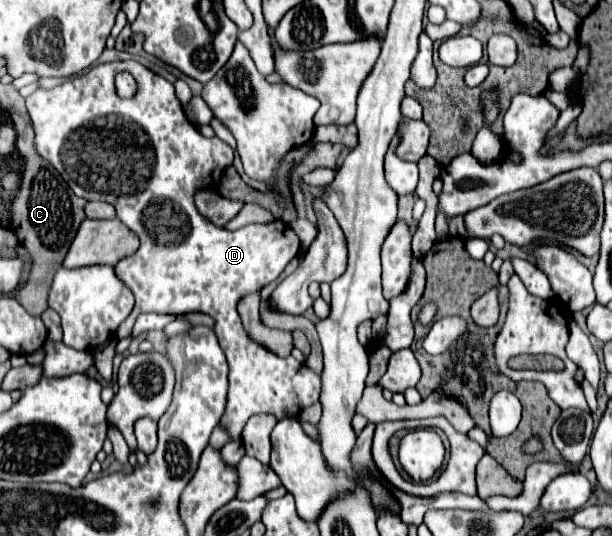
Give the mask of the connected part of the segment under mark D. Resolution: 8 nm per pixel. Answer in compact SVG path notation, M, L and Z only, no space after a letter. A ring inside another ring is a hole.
M134 60L98 64L80 78L72 78L58 88L38 90L28 96L28 116L34 126L34 150L58 170L72 192L84 200L102 200L112 204L116 208L116 218L140 238L140 248L136 254L120 260L114 266L116 276L132 290L136 298L134 310L116 330L118 338L126 338L132 332L134 320L140 312L174 316L204 312L212 316L214 332L230 366L228 404L220 420L220 426L228 432L230 440L240 440L242 428L252 414L268 412L278 420L284 420L318 402L318 372L294 358L278 358L268 348L252 340L242 328L236 312L236 304L244 294L256 292L280 276L286 264L298 254L300 240L294 230L280 220L270 224L248 224L230 232L206 222L206 218L196 210L194 194L200 188L210 186L210 182L220 182L226 168L232 166L234 152L220 138L204 138L196 126L188 122L182 104L174 94L174 86L168 80ZM122 70L134 74L138 82L138 94L134 98L118 98L114 90L114 76Z

